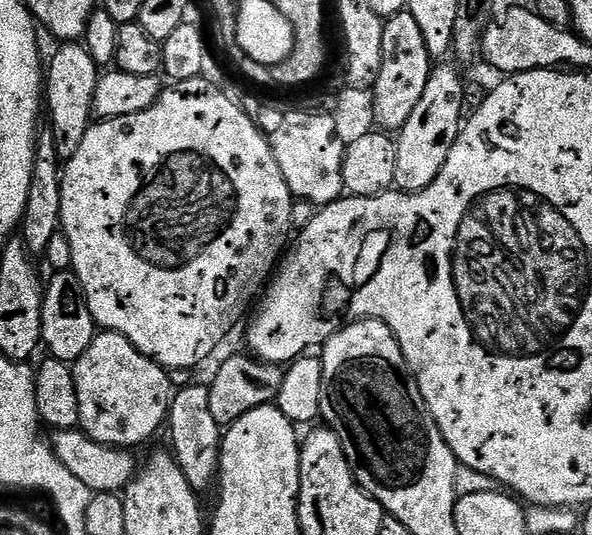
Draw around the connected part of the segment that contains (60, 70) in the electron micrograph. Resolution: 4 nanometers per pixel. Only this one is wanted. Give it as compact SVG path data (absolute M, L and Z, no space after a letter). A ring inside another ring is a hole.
M65 42L60 47L61 49L47 60L47 71L43 76L43 104L47 109L47 126L55 134L57 154L62 161L66 161L72 158L75 150L79 150L83 134L87 134L89 125L94 123L93 103L99 66L91 58L84 43Z

